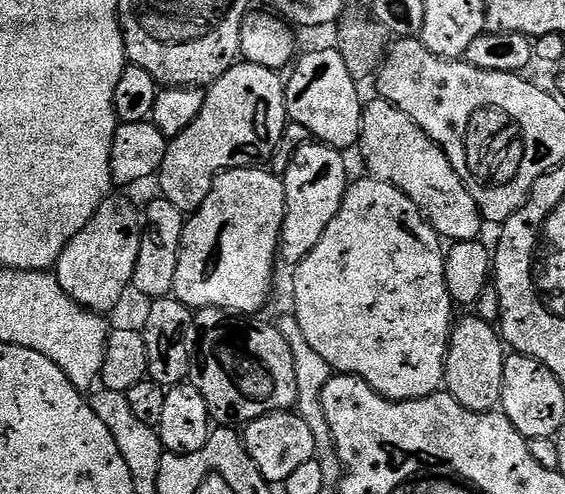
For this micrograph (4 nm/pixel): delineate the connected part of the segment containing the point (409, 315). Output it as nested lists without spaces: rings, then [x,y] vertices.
[[[364,176],[361,182],[353,181],[348,191],[344,193],[338,216],[330,220],[330,228],[322,232],[322,240],[318,240],[314,252],[310,252],[310,256],[306,256],[294,266],[296,270],[296,275],[292,278],[292,302],[296,305],[294,313],[302,328],[302,336],[306,336],[310,348],[314,348],[314,352],[318,352],[318,356],[322,356],[322,360],[326,360],[326,364],[330,364],[333,371],[353,374],[366,380],[371,390],[381,394],[389,402],[409,402],[437,393],[444,386],[444,362],[448,358],[448,338],[452,335],[454,325],[454,317],[452,318],[454,303],[446,288],[444,275],[446,250],[440,245],[442,239],[435,228],[424,219],[420,209],[398,188],[394,188],[389,182],[379,182],[377,178],[371,176]]]

